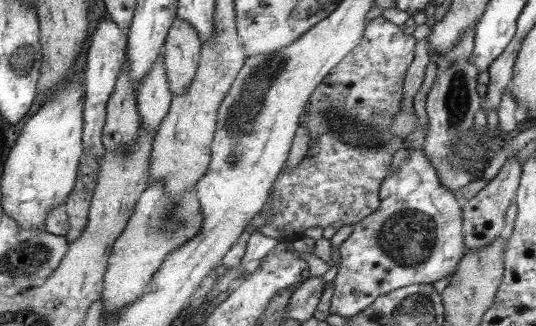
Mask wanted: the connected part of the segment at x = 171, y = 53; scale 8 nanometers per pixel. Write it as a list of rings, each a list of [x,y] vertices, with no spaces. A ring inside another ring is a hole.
[[[177,17],[169,28],[167,43],[163,47],[167,76],[174,96],[185,93],[195,79],[202,47],[195,26]]]

